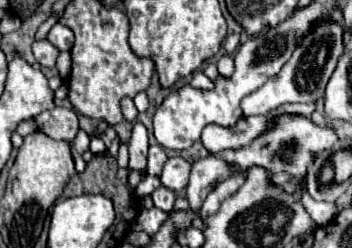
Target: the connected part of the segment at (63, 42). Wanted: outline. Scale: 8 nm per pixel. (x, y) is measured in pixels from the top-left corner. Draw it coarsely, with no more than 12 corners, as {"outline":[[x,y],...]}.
{"outline":[[55,24],[47,40],[57,50],[73,46],[73,32]]}

